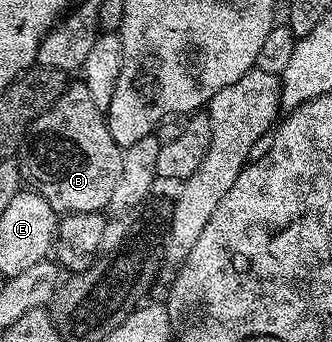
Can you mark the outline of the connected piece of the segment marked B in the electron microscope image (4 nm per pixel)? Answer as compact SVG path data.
M66 84L65 93L59 95L55 104L34 117L19 145L19 164L24 184L31 187L32 192L43 195L43 199L51 203L58 215L102 212L104 205L112 202L115 187L123 174L124 152L115 139L111 139L106 114L95 107L95 99L91 99L91 91L87 91L85 84L76 84Z

